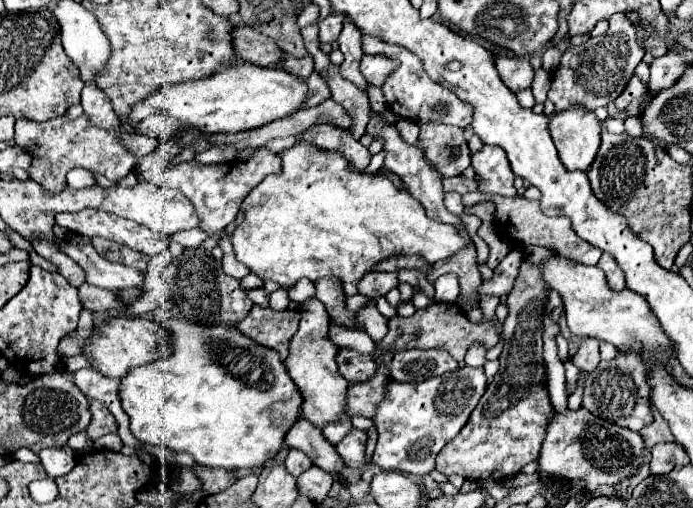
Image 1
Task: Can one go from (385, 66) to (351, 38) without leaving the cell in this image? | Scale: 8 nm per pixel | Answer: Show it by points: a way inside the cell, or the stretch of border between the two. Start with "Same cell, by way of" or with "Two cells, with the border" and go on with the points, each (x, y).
Two cells, with the border (365, 55), (362, 57), (362, 60), (360, 61), (359, 70), (360, 73), (362, 73), (362, 75), (364, 76), (364, 79), (369, 84)

